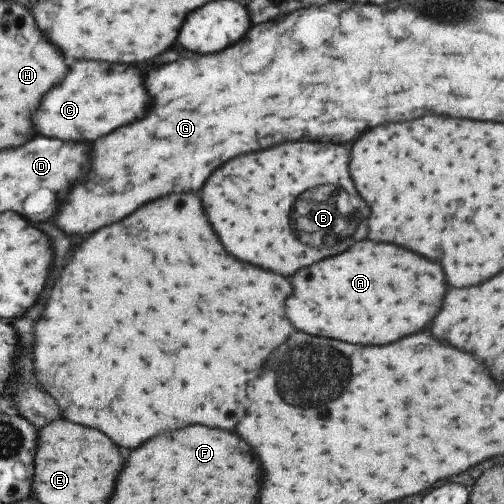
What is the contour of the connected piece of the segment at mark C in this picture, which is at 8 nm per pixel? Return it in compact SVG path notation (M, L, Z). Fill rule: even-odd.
M76 62L64 82L50 90L34 114L34 128L48 138L94 142L112 130L142 120L152 102L136 66L108 64L108 62Z

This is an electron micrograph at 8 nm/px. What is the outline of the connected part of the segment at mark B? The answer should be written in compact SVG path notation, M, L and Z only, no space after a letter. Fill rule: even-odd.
M302 140L244 154L226 162L208 178L202 188L202 204L230 254L242 262L258 264L266 270L280 272L282 276L292 276L298 268L344 252L368 235L368 230L356 232L358 228L352 224L354 208L348 194L356 196L358 192L350 178L348 162L350 148L330 142ZM322 184L342 186L342 192ZM308 188L314 188L314 192L304 192Z

